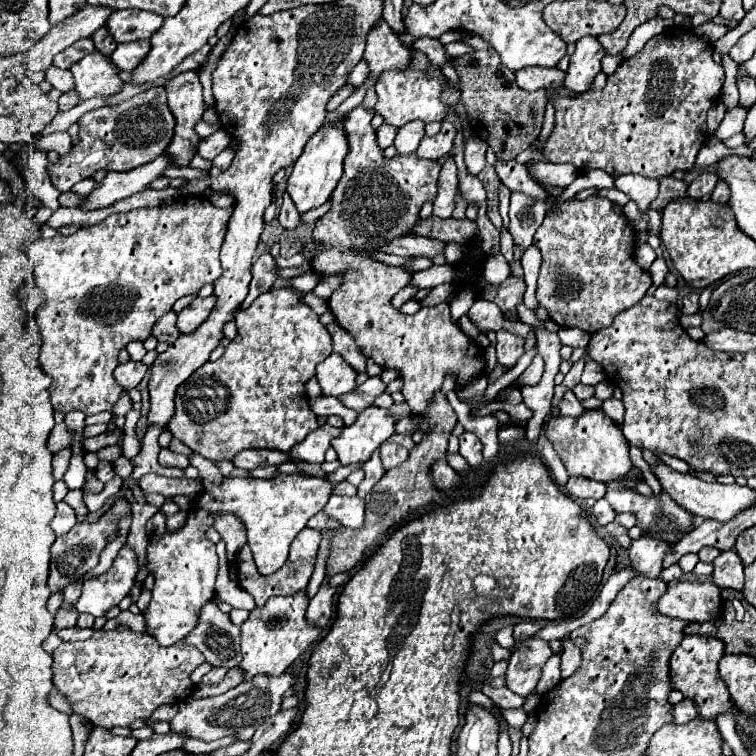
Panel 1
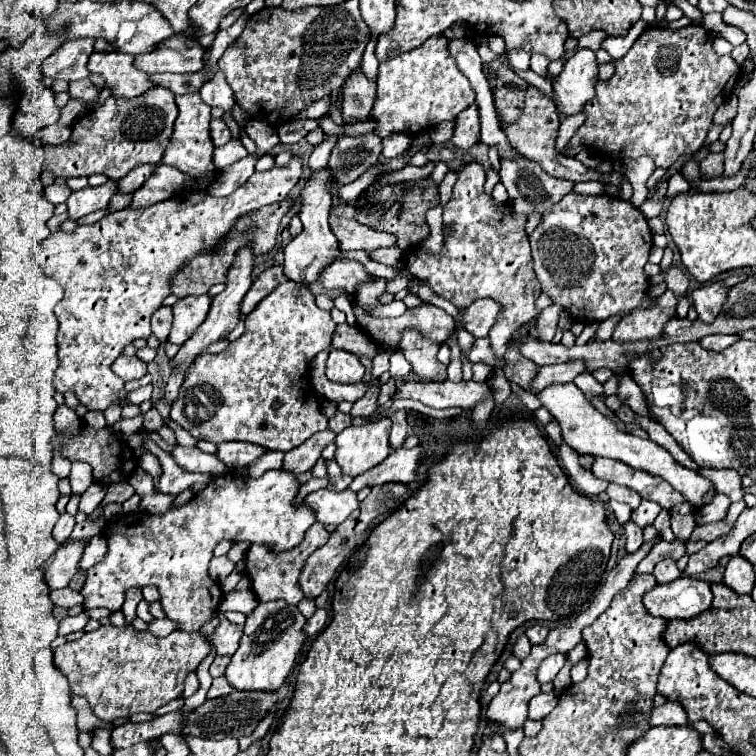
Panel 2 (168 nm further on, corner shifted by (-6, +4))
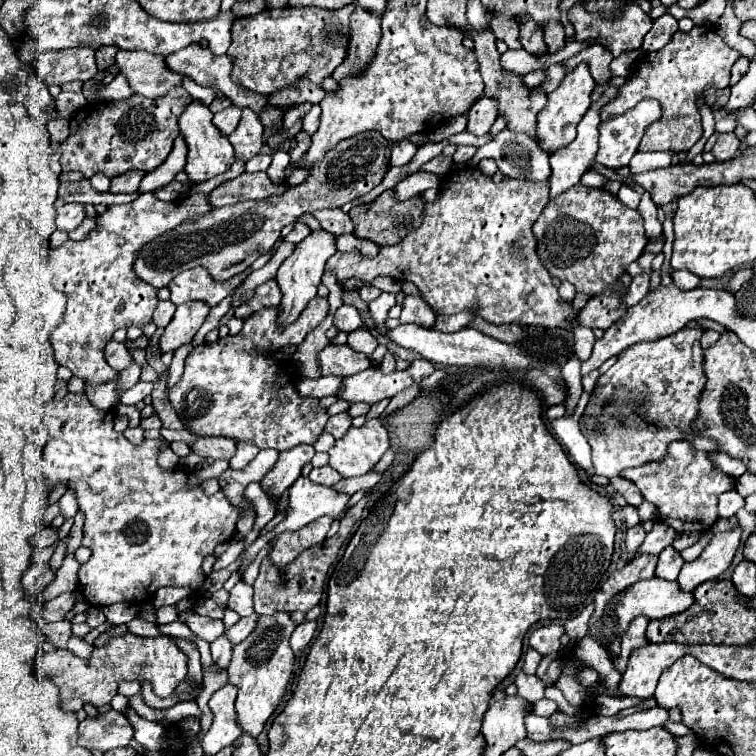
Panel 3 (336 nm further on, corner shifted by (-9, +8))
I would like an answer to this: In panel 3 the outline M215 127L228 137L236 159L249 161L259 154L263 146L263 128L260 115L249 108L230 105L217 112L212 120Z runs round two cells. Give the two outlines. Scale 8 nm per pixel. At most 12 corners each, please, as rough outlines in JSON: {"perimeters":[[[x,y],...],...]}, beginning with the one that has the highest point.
{"perimeters":[[[230,105],[212,122],[228,137],[239,125],[242,108]],[[242,108],[228,136],[236,159],[249,161],[263,146],[260,115]]]}

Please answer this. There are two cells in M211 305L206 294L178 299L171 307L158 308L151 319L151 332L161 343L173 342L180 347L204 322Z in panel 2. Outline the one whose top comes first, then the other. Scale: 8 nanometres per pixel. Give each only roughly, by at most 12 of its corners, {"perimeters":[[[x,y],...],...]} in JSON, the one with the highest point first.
{"perimeters":[[[206,294],[178,299],[168,341],[180,347],[204,322]],[[163,305],[151,319],[151,332],[161,343],[173,326],[172,307]]]}

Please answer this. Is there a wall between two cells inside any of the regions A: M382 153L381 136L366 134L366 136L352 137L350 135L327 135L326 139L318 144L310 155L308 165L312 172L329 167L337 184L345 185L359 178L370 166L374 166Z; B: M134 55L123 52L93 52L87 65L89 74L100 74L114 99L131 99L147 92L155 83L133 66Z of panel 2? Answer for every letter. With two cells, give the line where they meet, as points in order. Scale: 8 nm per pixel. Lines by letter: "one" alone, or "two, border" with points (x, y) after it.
A: two, border (342, 135), (328, 155), (327, 166)
B: one

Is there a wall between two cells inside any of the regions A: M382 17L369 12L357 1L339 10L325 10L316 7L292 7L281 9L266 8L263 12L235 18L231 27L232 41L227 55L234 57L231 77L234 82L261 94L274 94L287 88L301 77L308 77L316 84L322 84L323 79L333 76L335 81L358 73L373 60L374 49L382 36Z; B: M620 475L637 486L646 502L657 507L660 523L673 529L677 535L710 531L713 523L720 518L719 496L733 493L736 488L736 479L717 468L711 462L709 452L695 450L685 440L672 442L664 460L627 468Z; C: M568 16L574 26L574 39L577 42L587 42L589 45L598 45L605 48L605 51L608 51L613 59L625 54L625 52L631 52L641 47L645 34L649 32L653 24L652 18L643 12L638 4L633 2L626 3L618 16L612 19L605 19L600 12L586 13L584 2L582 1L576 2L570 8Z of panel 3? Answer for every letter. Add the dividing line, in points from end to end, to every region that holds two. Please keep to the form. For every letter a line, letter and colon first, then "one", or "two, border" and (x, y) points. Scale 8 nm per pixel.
A: two, border (354, 4), (348, 22), (349, 36), (344, 58), (332, 74)
B: one
C: one

